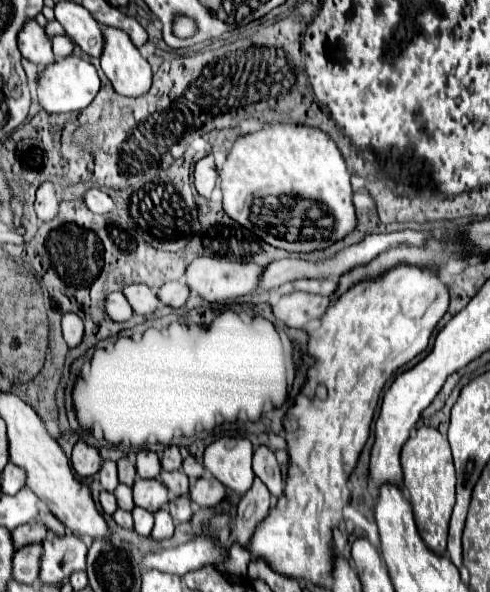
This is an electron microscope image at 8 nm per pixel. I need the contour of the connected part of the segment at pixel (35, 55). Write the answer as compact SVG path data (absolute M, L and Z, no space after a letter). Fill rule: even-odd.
M26 20L26 26L18 32L18 48L22 56L32 60L40 70L54 62L52 42L36 20Z

